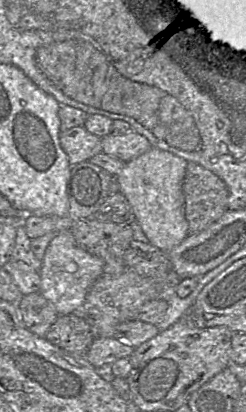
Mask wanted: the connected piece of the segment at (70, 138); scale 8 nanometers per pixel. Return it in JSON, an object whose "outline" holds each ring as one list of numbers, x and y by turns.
{"outline":[[83,126,62,131,59,142,71,165,89,161,102,152,101,138,91,134]]}

